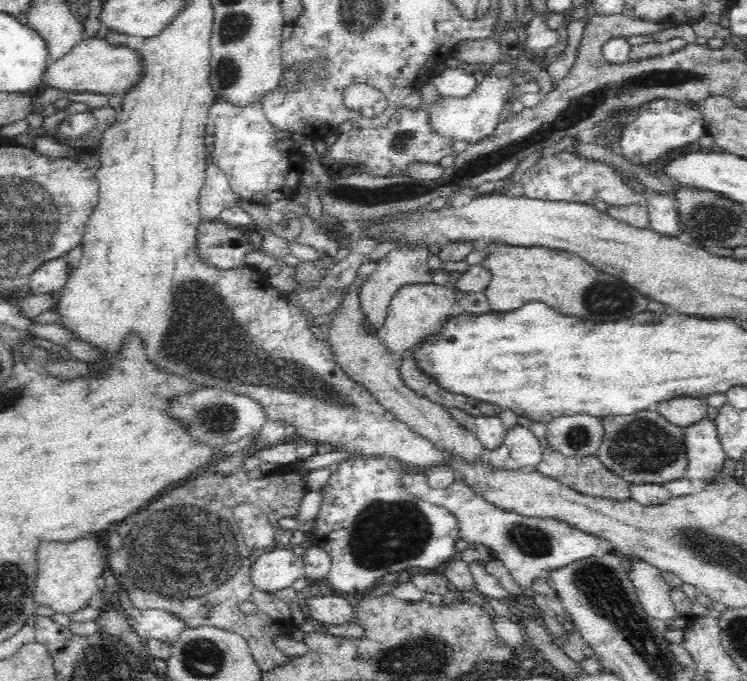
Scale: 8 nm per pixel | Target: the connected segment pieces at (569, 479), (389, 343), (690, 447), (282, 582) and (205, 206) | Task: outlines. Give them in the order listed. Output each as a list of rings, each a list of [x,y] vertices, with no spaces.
[[[548,446],[543,450],[542,460],[535,464],[535,470],[586,496],[600,497],[618,502],[632,499],[630,483],[616,476],[609,468],[606,468],[596,454],[566,457],[559,450]]]
[[[414,284],[414,286],[404,286],[396,292],[383,326],[386,329],[384,346],[397,363],[406,353],[410,353],[414,347],[419,346],[428,335],[444,328],[444,324],[452,315],[455,303],[455,292],[451,285]]]
[[[708,416],[698,424],[685,428],[685,447],[688,460],[686,477],[690,481],[702,480],[706,484],[714,482],[727,456],[713,418]]]
[[[281,548],[258,556],[249,570],[250,582],[256,590],[278,593],[307,576],[307,565],[297,549]]]
[[[217,164],[206,165],[205,180],[202,188],[200,188],[200,192],[198,192],[198,204],[202,217],[205,220],[217,220],[225,208],[237,206],[236,204],[238,204],[240,199],[242,200],[241,196],[233,192],[226,173],[222,172],[222,169],[218,168]]]

